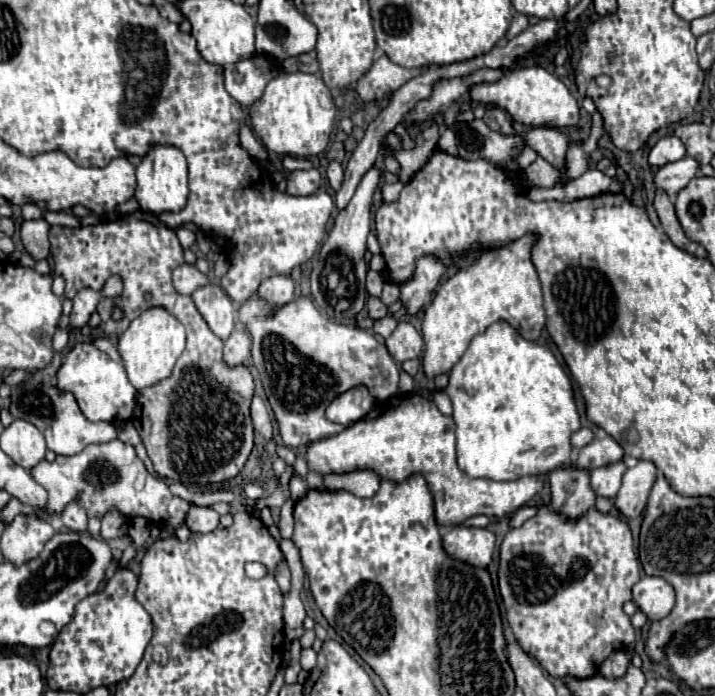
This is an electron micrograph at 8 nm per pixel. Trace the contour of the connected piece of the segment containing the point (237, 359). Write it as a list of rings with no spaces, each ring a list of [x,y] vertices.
[[[233,331],[223,347],[223,361],[227,367],[241,365],[251,355],[251,337],[243,331]]]

